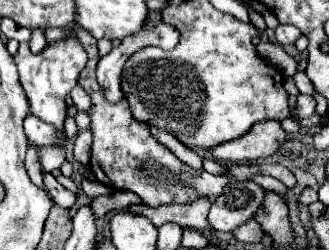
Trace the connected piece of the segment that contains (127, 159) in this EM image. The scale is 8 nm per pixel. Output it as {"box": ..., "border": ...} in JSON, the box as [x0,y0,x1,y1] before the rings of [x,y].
{"box":[71,28,295,206],"border":[[[73,28],[71,30],[73,38],[77,38],[77,42],[85,48],[89,60],[85,64],[85,68],[81,70],[81,76],[77,80],[79,86],[83,86],[91,98],[91,108],[89,108],[89,130],[93,132],[93,146],[91,146],[91,170],[95,174],[95,178],[109,186],[109,188],[117,188],[117,190],[131,190],[135,192],[147,206],[161,206],[161,204],[187,204],[191,200],[195,200],[197,196],[207,196],[207,198],[215,198],[223,192],[223,188],[227,186],[227,182],[231,180],[247,180],[253,174],[269,174],[277,180],[281,180],[285,186],[293,188],[295,186],[295,176],[279,164],[261,164],[261,166],[231,166],[231,178],[225,176],[213,176],[209,172],[195,172],[193,168],[189,168],[187,164],[183,164],[171,150],[167,150],[163,144],[159,144],[151,132],[147,124],[141,124],[137,120],[133,120],[131,110],[127,106],[125,100],[117,102],[117,104],[109,104],[103,94],[101,88],[95,80],[95,66],[99,60],[97,54],[97,40],[85,32],[83,28]]]}

